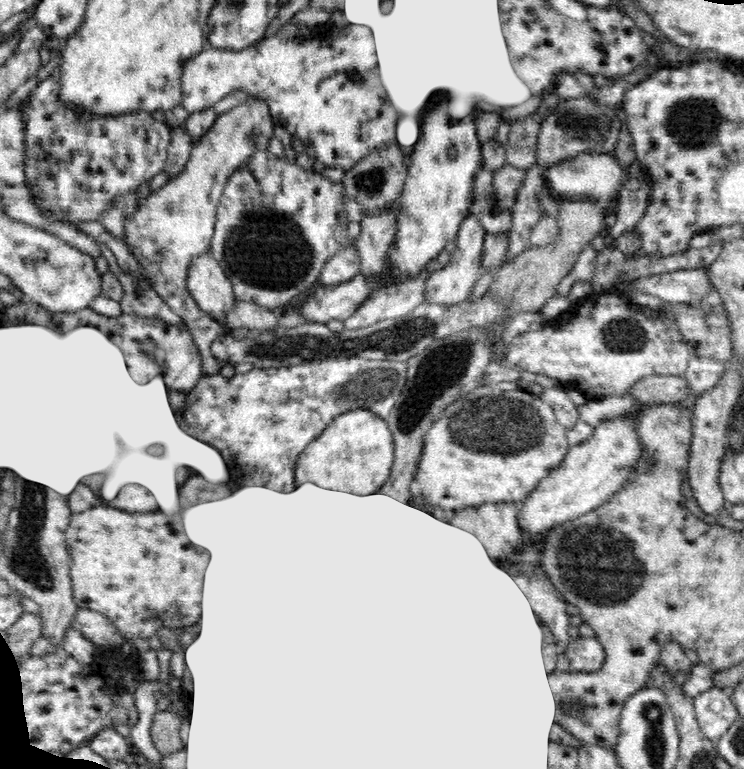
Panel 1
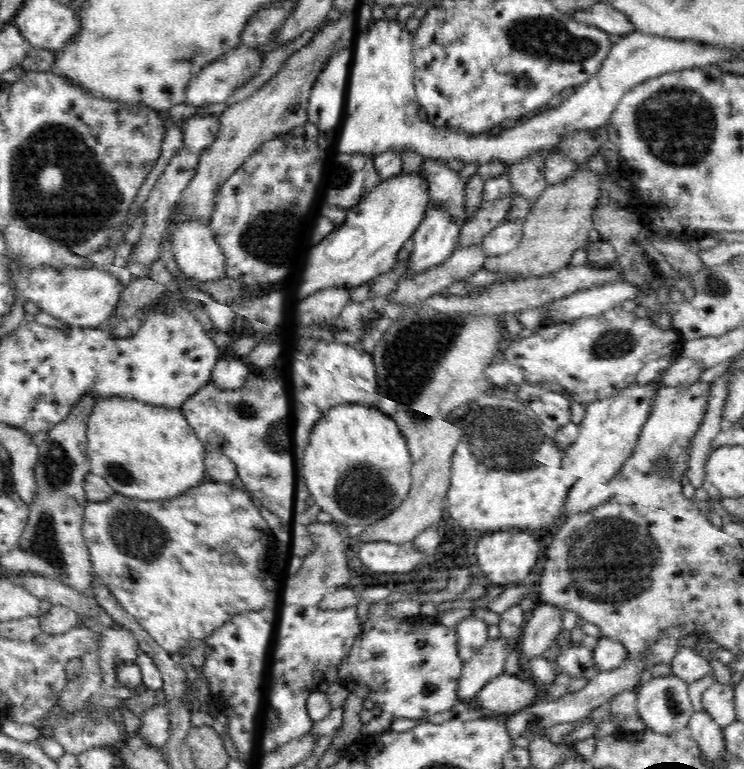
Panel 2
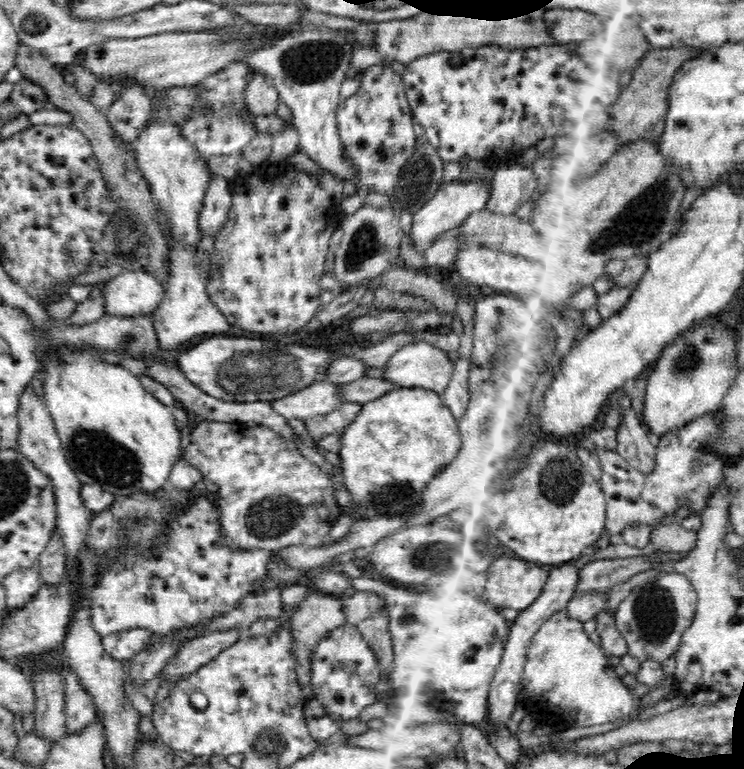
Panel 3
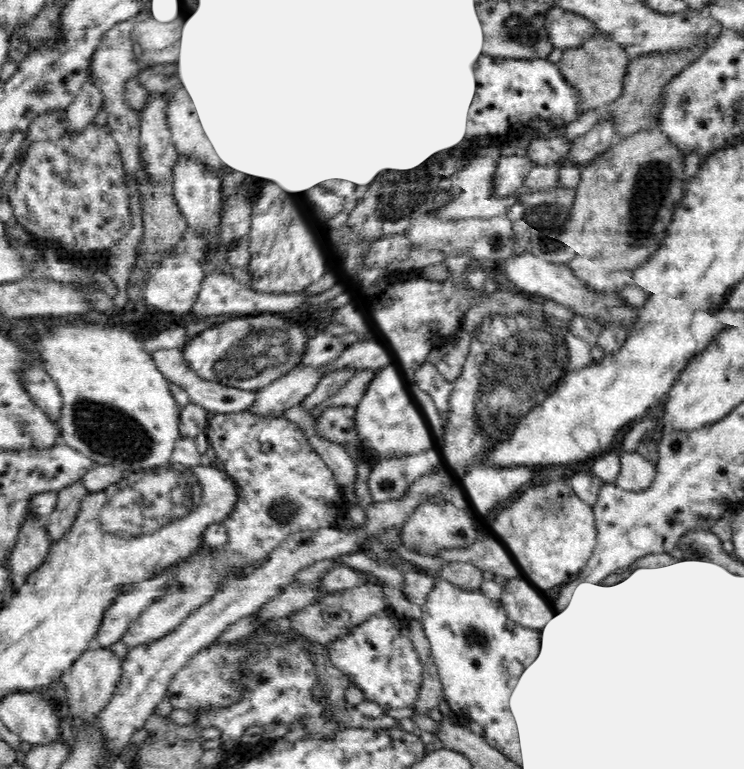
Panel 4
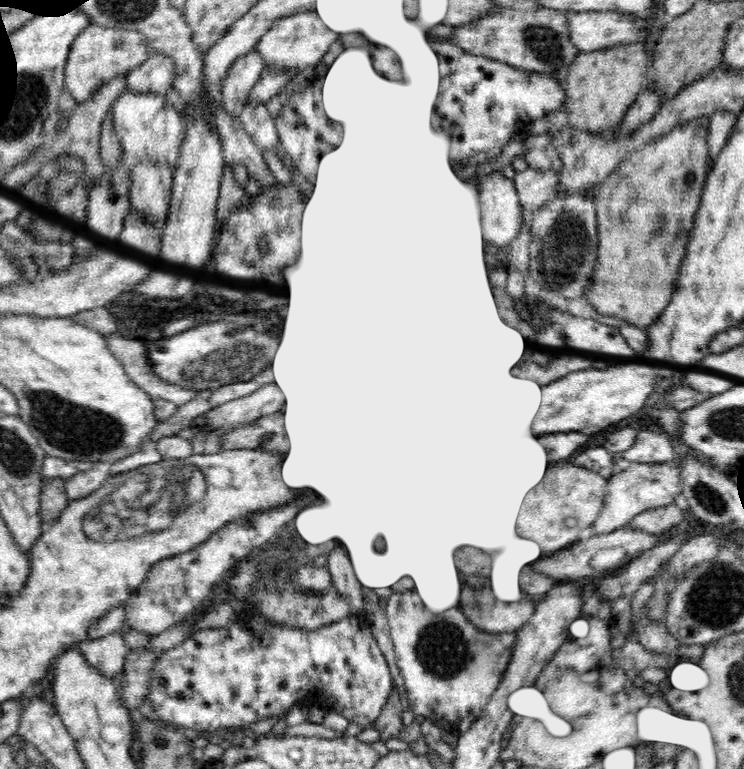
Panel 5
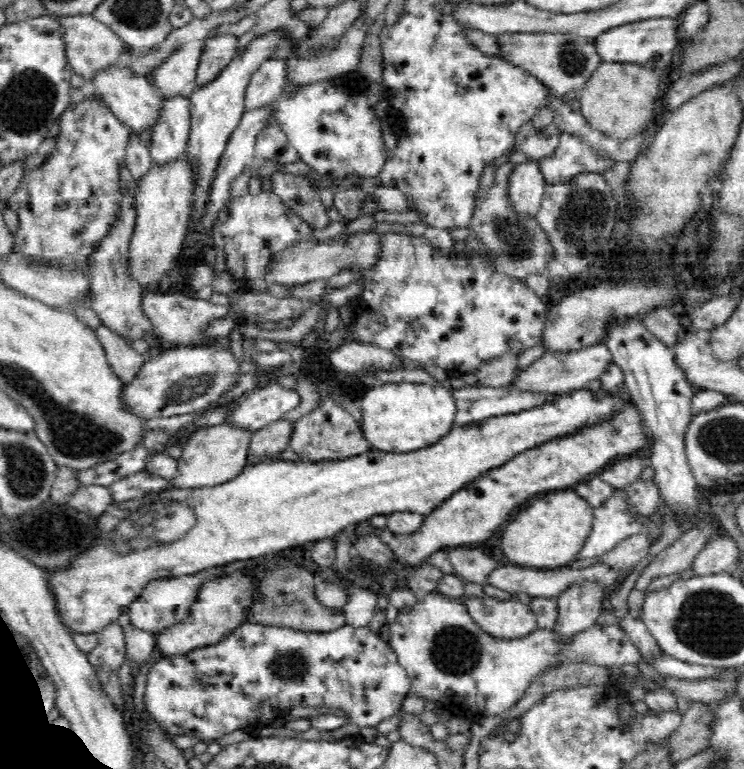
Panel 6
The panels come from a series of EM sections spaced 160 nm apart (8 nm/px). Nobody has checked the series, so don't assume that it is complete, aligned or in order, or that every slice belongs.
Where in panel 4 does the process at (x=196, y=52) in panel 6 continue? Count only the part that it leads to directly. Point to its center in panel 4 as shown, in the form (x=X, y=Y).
(x=161, y=79)

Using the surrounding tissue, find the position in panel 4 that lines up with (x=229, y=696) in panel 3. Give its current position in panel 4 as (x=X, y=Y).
(x=268, y=670)

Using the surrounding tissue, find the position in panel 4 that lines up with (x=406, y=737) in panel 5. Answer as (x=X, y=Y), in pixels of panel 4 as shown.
(x=448, y=733)

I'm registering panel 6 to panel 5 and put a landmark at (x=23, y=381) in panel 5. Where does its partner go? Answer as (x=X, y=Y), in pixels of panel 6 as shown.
(x=33, y=383)

